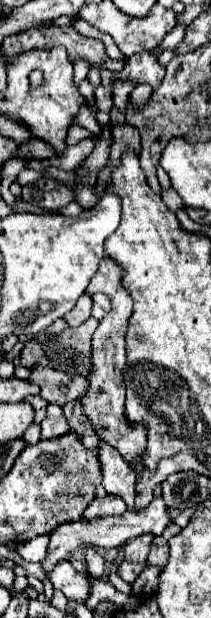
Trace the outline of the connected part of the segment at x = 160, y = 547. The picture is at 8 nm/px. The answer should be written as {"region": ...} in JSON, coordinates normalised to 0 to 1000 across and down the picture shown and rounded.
{"region":[[[801,850],[801,856],[782,856],[782,862],[763,862],[754,869],[725,872],[716,879],[716,892],[706,892],[706,901],[697,901],[697,914],[744,914],[744,917],[773,917],[782,908],[791,908],[791,898],[801,898],[801,872],[820,866],[839,866],[858,859],[858,853],[839,850]]]}

